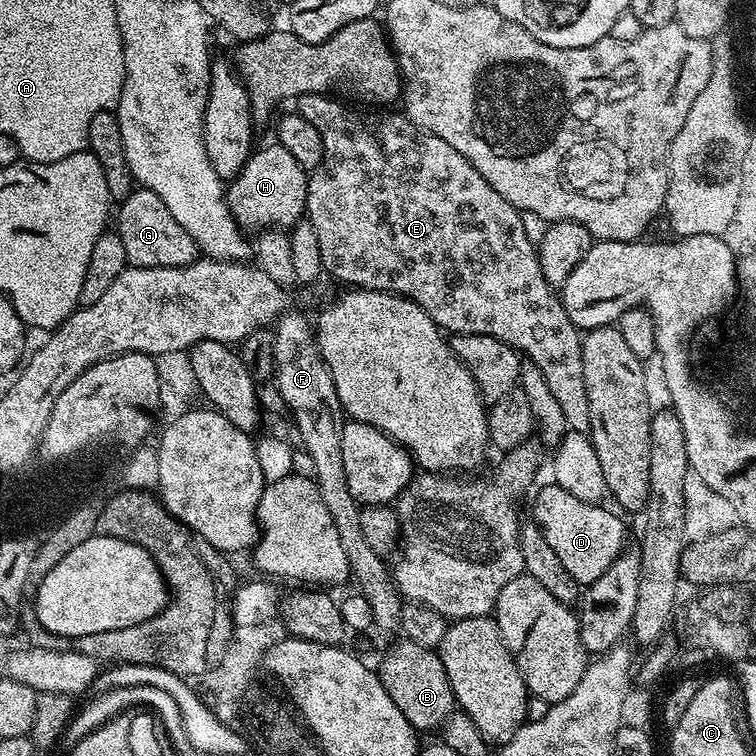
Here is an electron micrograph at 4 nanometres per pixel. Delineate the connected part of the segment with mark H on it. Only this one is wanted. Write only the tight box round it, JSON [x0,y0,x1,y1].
[226,142,309,230]

